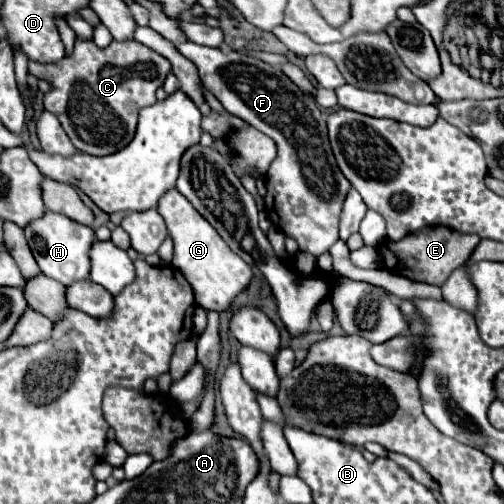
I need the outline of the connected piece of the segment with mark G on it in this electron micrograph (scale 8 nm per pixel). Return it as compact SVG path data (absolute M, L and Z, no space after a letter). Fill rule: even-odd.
M170 188L166 194L162 194L156 210L164 218L168 234L174 240L172 266L178 268L190 282L196 296L196 304L202 306L204 310L224 312L228 304L234 300L234 296L248 286L252 276L250 266L242 258L238 258L226 246L226 242L222 242L222 238L210 226L210 222L204 220L198 214L198 210L194 210L194 206L176 188Z

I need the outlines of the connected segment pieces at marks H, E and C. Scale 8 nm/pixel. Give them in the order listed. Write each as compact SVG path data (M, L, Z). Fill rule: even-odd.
M46 210L40 218L32 220L24 228L24 236L28 240L28 246L34 254L40 270L44 274L48 274L50 278L56 278L64 286L68 286L70 282L88 278L88 274L90 274L88 252L90 252L90 246L94 242L94 230L92 228L74 222L64 214L56 214L56 212Z
M426 226L414 234L408 234L402 242L384 242L378 250L382 250L382 258L386 258L386 268L394 274L402 274L416 282L442 286L456 268L466 264L478 242L480 236L476 234L462 234L446 226Z
M76 36L74 52L70 56L64 56L62 60L52 64L28 62L28 74L36 76L38 80L50 82L50 92L44 94L44 108L60 120L64 132L68 134L76 150L92 156L114 154L134 138L140 108L156 102L156 90L164 84L168 72L170 62L166 58L134 40L124 42L114 40L108 48L98 48L92 40L82 40Z

